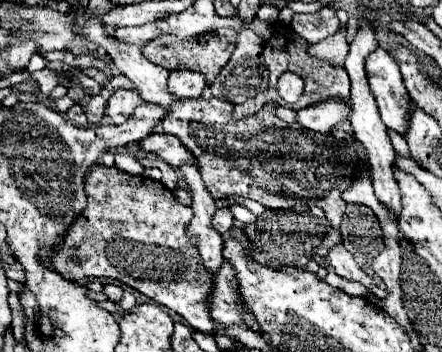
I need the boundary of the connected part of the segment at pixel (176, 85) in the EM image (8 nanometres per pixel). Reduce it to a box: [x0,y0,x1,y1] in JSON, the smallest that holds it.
[170,70,206,98]

